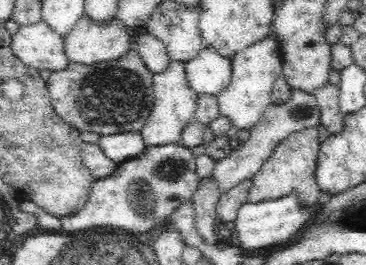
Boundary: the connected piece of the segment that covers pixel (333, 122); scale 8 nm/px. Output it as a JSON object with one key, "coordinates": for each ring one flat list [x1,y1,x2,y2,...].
{"coordinates":[[326,83,313,92,320,110,320,122,330,137,340,135,343,130,344,115,339,109,339,94,336,86]]}

